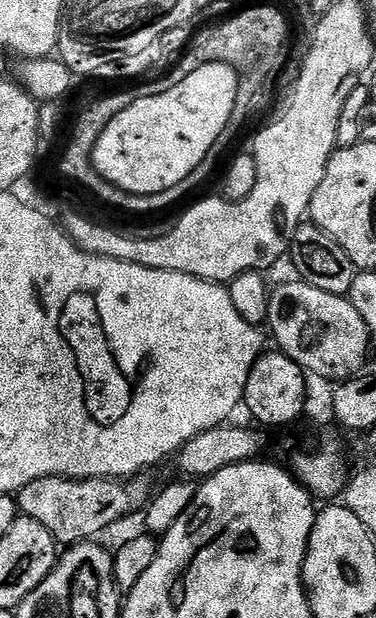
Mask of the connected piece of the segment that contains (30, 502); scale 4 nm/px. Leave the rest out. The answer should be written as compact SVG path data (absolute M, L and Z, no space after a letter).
M137 475L127 483L120 479L95 477L78 481L75 477L47 477L26 483L18 494L18 509L30 519L38 519L61 546L91 542L103 529L120 521L136 504L147 506L150 500L147 476Z

